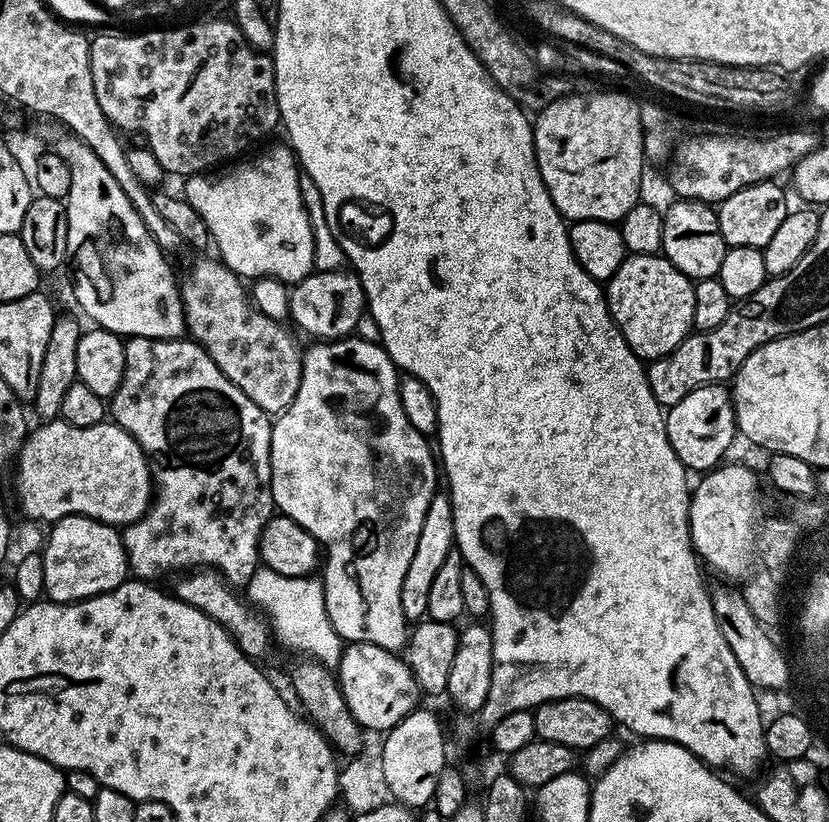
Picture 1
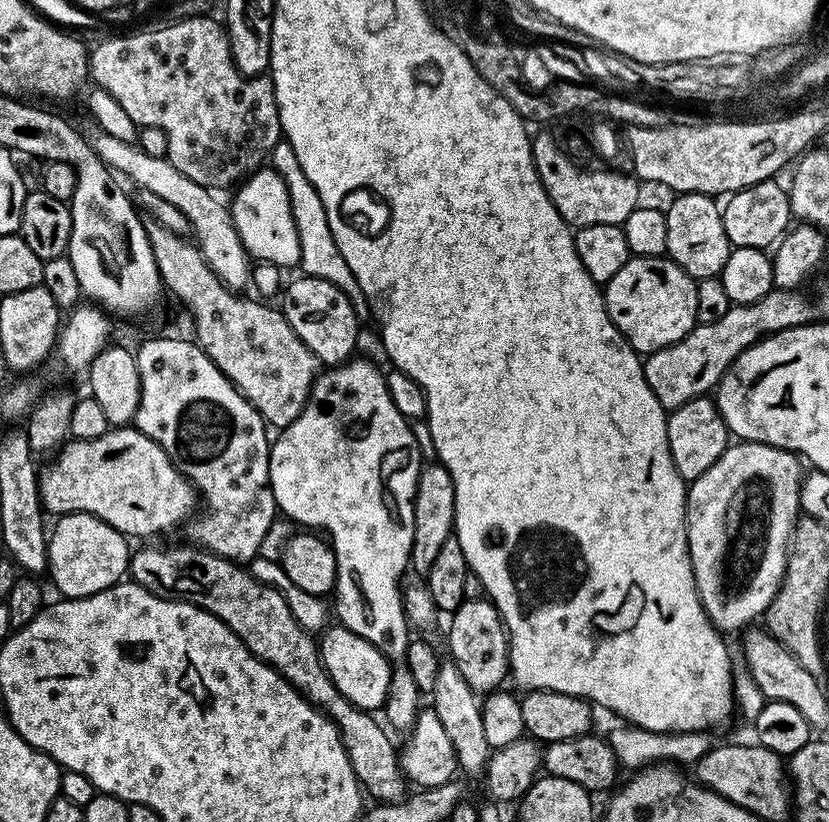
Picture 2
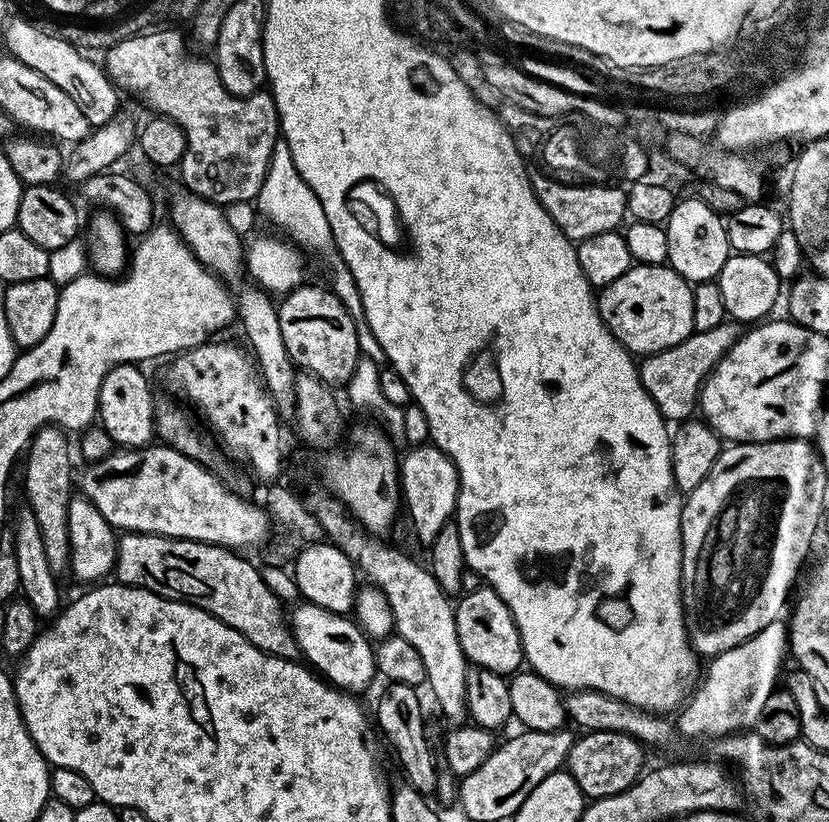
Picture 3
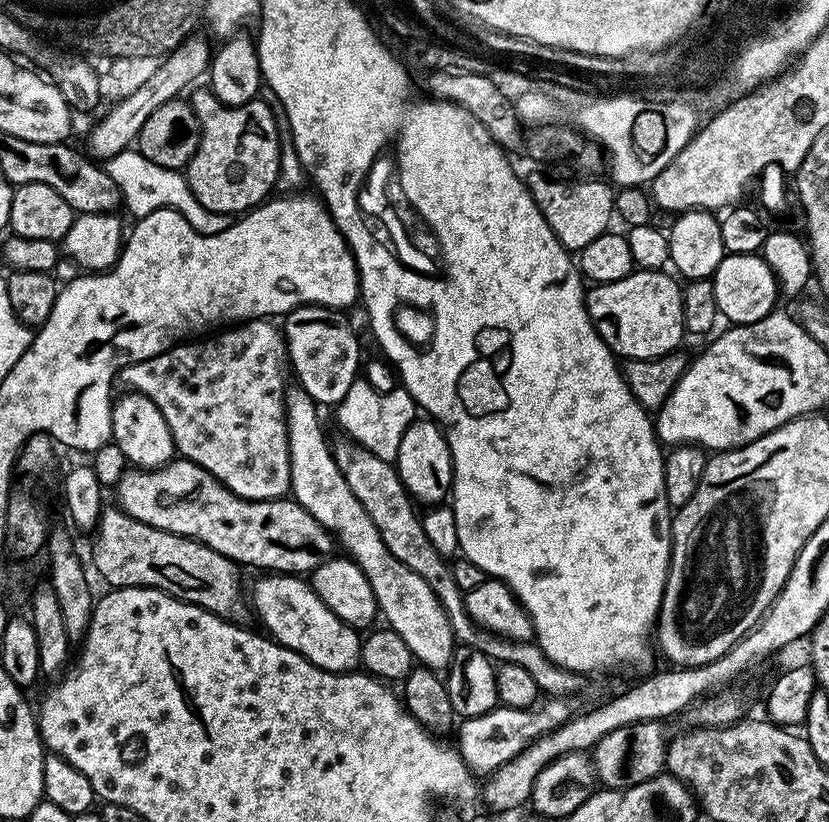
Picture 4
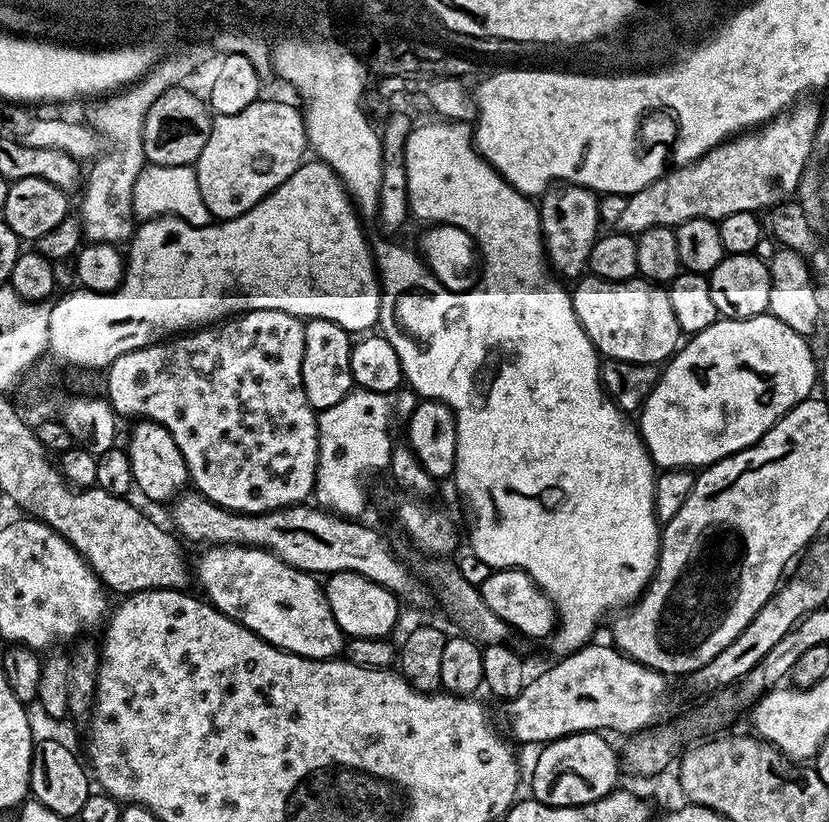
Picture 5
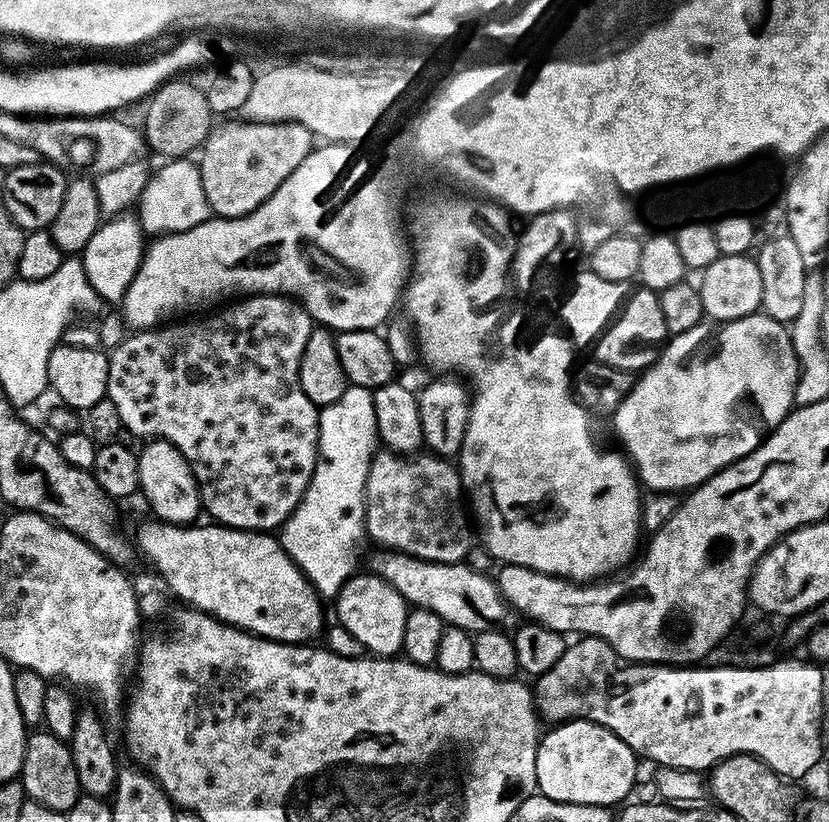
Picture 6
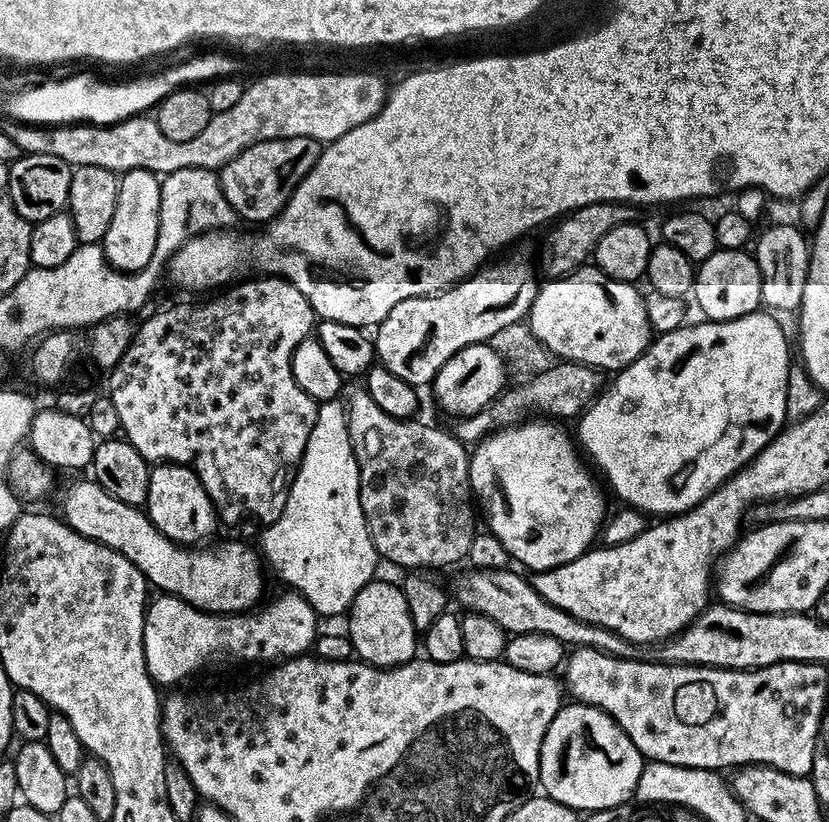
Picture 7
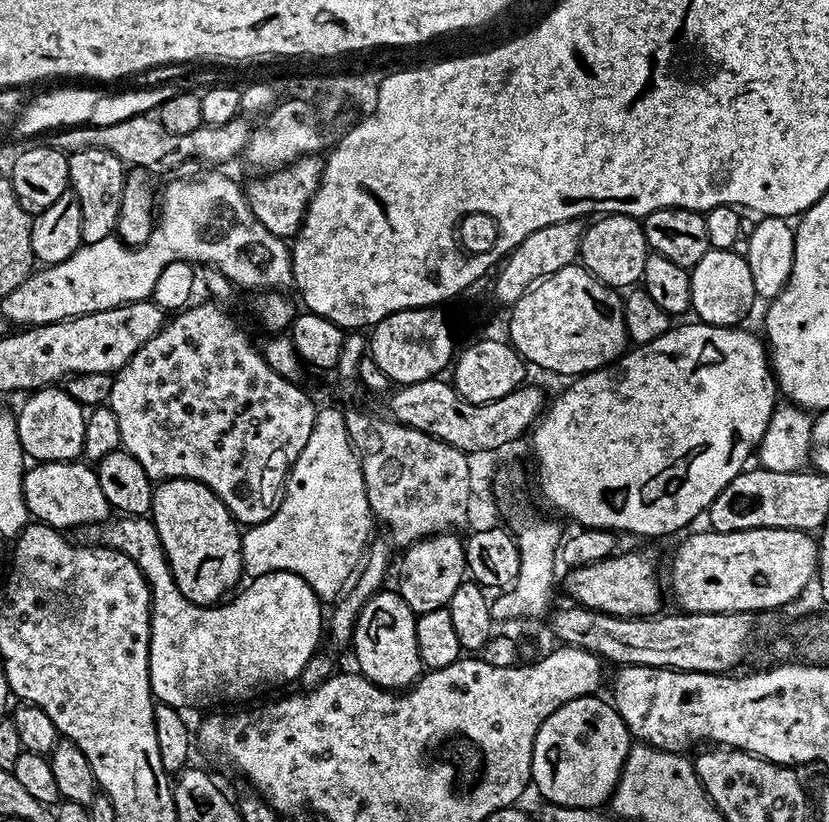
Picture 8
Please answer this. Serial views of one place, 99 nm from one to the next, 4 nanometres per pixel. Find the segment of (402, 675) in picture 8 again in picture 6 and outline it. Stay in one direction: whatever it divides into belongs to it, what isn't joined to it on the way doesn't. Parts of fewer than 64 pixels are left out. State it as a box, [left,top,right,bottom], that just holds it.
[334,574,410,657]

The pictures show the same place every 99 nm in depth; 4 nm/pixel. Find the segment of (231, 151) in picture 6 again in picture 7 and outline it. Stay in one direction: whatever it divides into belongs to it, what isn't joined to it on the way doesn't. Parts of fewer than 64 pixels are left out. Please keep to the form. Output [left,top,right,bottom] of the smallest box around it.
[219,136,322,226]

